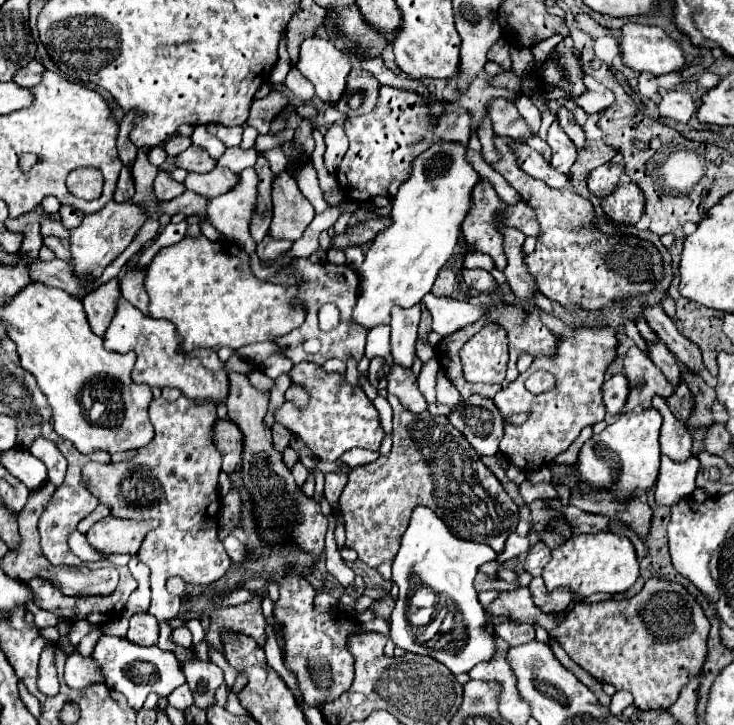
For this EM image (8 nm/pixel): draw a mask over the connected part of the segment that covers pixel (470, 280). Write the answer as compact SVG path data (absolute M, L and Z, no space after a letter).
M463 268L463 270L461 270L461 276L463 276L463 282L465 282L471 290L479 290L479 292L483 292L483 294L491 294L491 292L497 290L495 278L493 278L489 272L485 272L485 270L479 270L479 268L467 270L467 268Z

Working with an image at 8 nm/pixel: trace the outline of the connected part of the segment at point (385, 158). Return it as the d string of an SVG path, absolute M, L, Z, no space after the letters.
M381 86L379 102L371 114L345 120L345 134L349 138L349 150L337 170L337 182L341 192L349 200L369 202L375 196L391 198L397 186L409 176L409 162L427 150L435 140L465 142L471 130L471 112L457 102L443 102L445 116L437 124L429 124L429 112L425 112L425 98L411 90L399 90L393 86Z

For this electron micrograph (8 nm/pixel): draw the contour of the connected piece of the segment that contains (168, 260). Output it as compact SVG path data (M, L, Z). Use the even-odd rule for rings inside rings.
M205 236L187 238L173 246L161 248L149 264L145 290L149 294L149 316L165 318L175 324L175 332L181 336L181 352L221 346L237 350L255 342L273 342L305 320L305 306L297 304L297 286L281 286L259 280L251 272L247 252L241 252L237 246L227 242L209 242Z

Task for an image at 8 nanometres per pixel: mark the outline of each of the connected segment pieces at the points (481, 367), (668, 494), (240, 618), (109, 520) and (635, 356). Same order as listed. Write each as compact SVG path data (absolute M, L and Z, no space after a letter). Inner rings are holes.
M487 324L461 348L461 362L467 382L503 382L509 360L507 332L497 324Z
M661 456L661 468L659 478L655 484L655 502L657 506L675 506L685 496L689 496L695 490L695 478L701 464L697 456L691 456L685 462L673 462L667 456Z
M253 598L247 604L231 606L231 608L221 608L217 614L211 616L211 628L207 634L207 642L213 644L217 650L221 650L221 638L219 632L221 628L229 628L233 632L247 634L259 642L263 648L265 642L265 618L261 612L261 602Z
M107 516L95 522L89 532L87 540L93 548L107 552L107 554L135 554L141 548L143 538L149 530L157 526L157 520L119 520L115 516Z
M631 346L625 356L625 376L629 380L629 402L623 408L633 410L635 406L651 406L651 398L655 394L659 396L671 396L673 388L667 382L667 378L661 374L661 370L649 360L647 354L643 354L637 346Z

